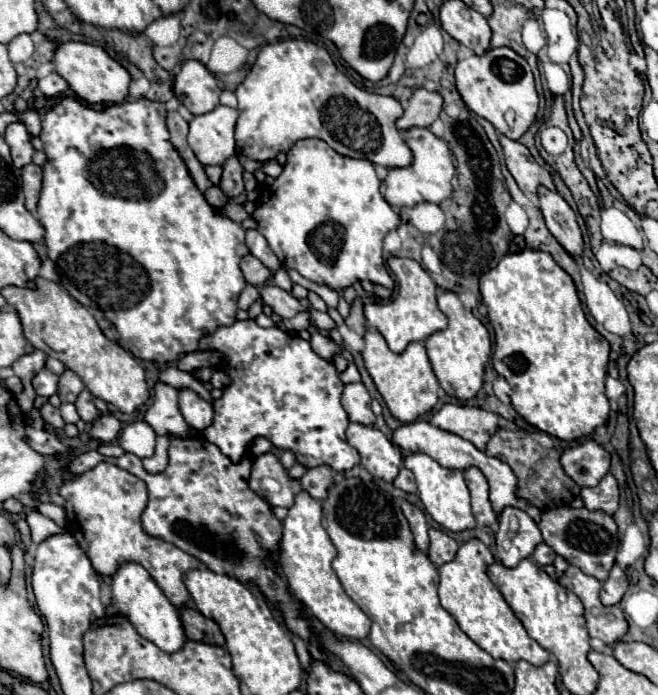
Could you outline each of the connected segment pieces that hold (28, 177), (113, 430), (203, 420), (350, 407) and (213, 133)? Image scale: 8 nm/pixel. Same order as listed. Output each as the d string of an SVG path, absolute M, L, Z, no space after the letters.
M27 164L27 166L23 166L21 176L23 176L23 194L25 194L25 200L27 200L27 210L35 214L35 206L37 206L37 200L39 200L39 194L41 194L43 172L35 164Z
M103 414L93 422L89 438L101 440L103 444L109 444L109 442L117 440L119 430L121 430L121 422L113 414Z
M193 390L179 392L179 410L183 412L185 422L197 432L205 430L213 422L213 406L199 398Z
M361 382L345 386L343 396L341 396L341 404L343 404L351 422L365 424L365 426L375 424L375 414L371 410L371 396Z
M217 106L215 110L195 116L189 124L187 144L201 164L223 164L235 154L235 122L239 112L235 108Z

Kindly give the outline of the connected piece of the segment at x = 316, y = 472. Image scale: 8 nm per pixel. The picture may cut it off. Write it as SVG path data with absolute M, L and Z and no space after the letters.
M327 466L309 468L301 478L303 490L315 500L325 500L331 484L333 484L333 470L327 468Z

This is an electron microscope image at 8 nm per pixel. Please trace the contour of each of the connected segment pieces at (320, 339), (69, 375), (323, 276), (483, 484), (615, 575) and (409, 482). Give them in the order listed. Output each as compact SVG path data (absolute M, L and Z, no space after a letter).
M313 332L309 342L311 342L313 352L315 352L317 356L325 358L325 360L333 360L335 356L339 356L339 354L341 354L341 348L339 348L331 338L327 338L327 336L319 334L319 332Z
M65 370L65 372L59 376L59 390L57 390L57 394L59 394L61 402L75 402L75 398L79 396L79 392L81 392L83 388L85 388L85 386L83 386L81 378L79 378L75 372Z
M307 138L299 140L287 152L287 164L281 176L263 190L251 218L257 222L257 230L265 236L273 254L285 268L297 270L303 278L325 284L335 292L355 286L357 282L371 282L385 288L393 288L393 280L385 268L381 244L387 232L401 224L399 214L385 202L379 192L379 178L375 166L367 160L355 160L337 154L323 140Z
M469 468L469 470L465 470L465 482L471 492L471 508L473 508L473 516L475 516L477 524L493 526L497 522L497 516L489 502L487 478L477 468Z
M615 564L613 570L609 572L609 578L603 582L603 588L601 588L601 602L605 606L615 606L621 602L623 594L627 592L627 586L629 586L629 580L625 576L625 572Z
M401 468L401 472L399 472L399 476L395 478L395 488L399 488L399 490L403 490L403 492L417 492L417 484L415 484L415 476L407 470L407 468Z

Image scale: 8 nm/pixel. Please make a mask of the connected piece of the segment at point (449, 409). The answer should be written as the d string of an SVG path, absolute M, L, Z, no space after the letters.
M445 404L439 412L433 414L431 424L443 428L445 432L455 432L457 436L463 436L463 440L475 444L475 448L485 450L489 438L499 428L497 420L499 420L497 414L487 412L483 408Z

